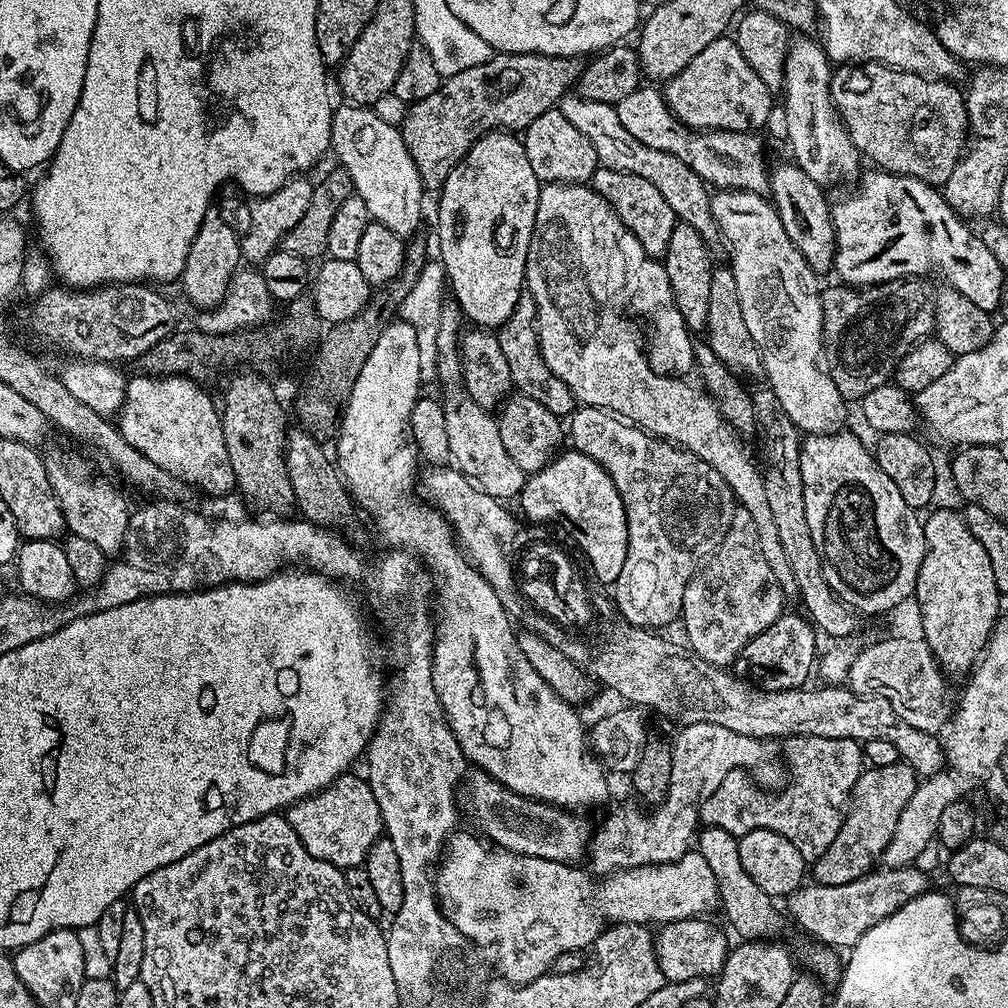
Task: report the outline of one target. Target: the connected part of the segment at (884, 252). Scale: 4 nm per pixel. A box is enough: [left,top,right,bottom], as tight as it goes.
[831,171,1006,313]

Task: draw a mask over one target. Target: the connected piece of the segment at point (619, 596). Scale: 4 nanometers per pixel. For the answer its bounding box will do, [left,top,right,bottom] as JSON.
[570,406,738,630]

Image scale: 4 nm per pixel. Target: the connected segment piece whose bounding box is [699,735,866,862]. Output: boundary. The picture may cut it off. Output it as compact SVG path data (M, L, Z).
M789 736L785 744L782 756L790 773L788 789L786 784L783 790L769 794L747 771L731 772L722 778L722 786L701 802L699 819L707 827L721 828L737 838L755 828L774 830L798 846L804 861L815 862L826 854L842 826L856 779L866 768L864 749L856 740L812 736Z

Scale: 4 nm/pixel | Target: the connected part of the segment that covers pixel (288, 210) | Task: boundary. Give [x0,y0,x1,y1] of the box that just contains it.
[234,174,314,265]

